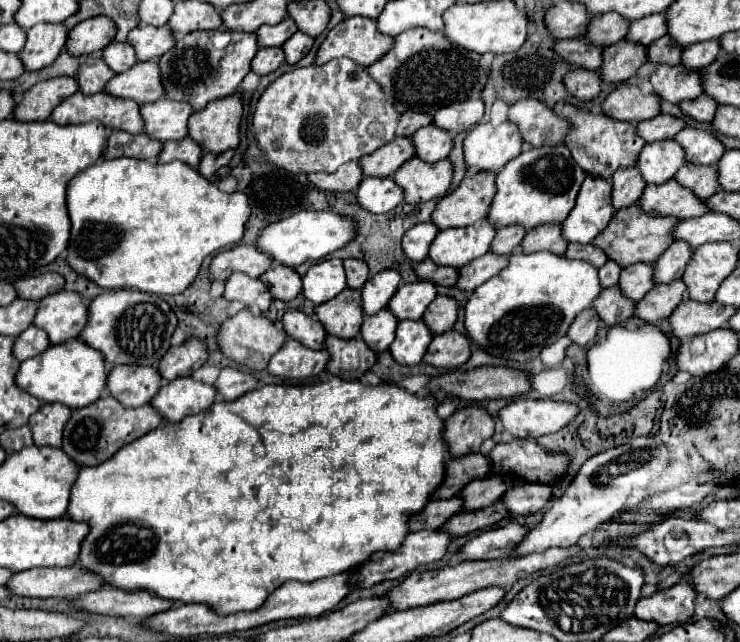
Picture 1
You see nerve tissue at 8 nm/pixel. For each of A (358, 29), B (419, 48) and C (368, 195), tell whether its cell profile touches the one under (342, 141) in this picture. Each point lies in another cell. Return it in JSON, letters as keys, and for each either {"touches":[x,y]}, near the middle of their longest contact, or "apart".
{"A":{"touches":[343,57]},"B":{"touches":[383,90]},"C":"apart"}

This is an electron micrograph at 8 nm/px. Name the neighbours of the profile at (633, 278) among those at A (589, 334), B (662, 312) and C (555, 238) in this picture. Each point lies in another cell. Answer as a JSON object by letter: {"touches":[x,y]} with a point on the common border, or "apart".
{"A":"apart","B":{"touches":[647,293]},"C":"apart"}

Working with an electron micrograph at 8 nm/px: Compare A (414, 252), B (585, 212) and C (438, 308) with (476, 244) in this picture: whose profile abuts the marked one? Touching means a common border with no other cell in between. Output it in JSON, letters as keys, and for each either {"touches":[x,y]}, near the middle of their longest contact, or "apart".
{"A":{"touches":[432,242]},"B":"apart","C":"apart"}

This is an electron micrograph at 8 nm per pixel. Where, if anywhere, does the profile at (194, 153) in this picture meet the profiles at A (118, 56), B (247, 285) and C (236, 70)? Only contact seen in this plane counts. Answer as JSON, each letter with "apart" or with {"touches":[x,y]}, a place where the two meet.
{"A":"apart","B":"apart","C":"apart"}

